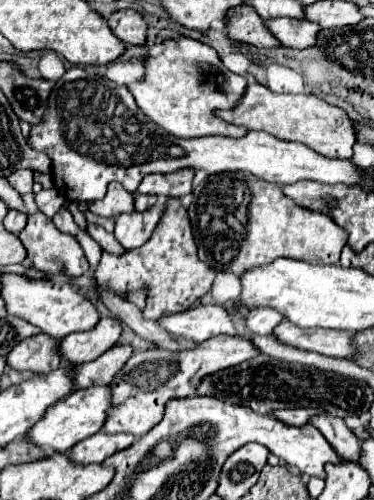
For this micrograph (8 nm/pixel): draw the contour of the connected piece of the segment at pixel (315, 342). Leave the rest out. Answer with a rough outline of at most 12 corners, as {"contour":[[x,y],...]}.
{"contour":[[282,320],[272,336],[282,344],[350,358],[344,330],[300,328]]}

